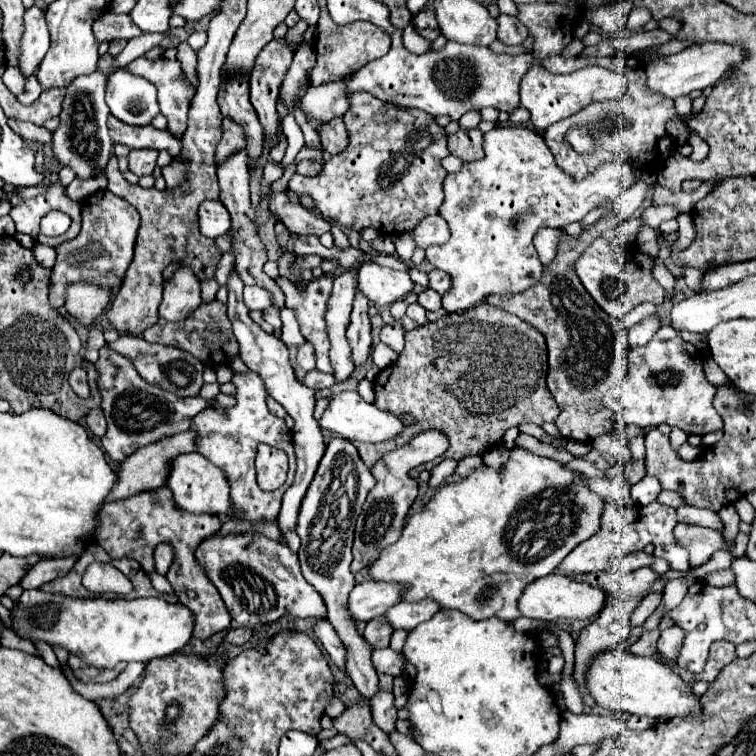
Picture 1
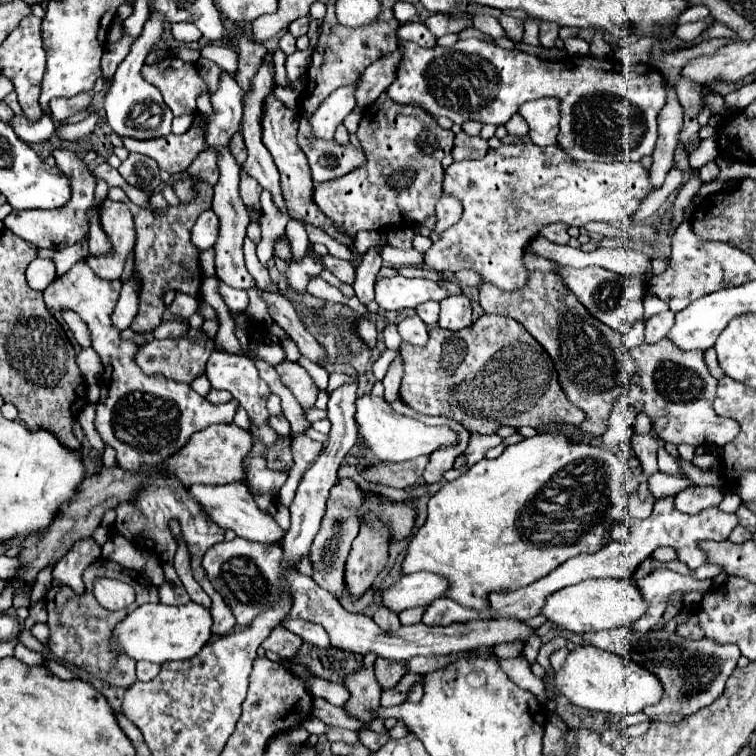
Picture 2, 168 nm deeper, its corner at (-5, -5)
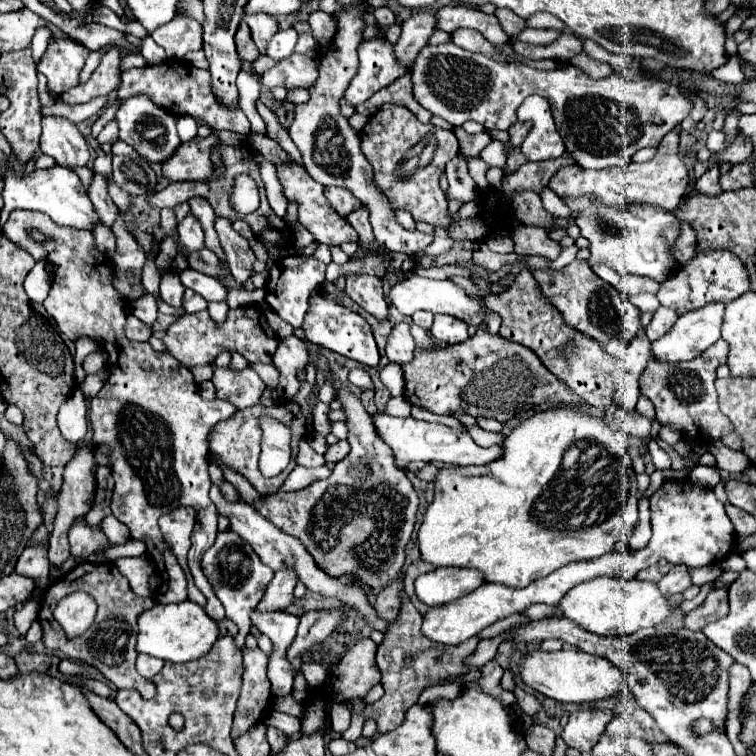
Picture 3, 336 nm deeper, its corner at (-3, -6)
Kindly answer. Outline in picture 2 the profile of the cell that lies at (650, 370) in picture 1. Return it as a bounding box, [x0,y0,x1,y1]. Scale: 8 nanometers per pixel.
[628,341,738,447]

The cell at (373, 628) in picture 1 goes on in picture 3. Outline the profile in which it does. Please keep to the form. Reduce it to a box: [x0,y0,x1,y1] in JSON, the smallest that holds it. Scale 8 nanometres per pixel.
[376,578,402,622]

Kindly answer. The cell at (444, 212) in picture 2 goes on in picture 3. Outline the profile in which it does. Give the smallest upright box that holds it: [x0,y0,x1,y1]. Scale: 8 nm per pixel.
[446,156,476,202]

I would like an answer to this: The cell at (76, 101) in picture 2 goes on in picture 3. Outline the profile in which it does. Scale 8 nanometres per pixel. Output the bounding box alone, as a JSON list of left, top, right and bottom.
[62,50,120,104]

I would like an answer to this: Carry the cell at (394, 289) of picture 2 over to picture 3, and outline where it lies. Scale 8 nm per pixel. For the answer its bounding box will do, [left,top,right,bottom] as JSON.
[388,276,484,324]

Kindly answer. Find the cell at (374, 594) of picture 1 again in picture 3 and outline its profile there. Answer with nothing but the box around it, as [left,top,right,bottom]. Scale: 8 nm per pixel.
[414,568,482,606]

